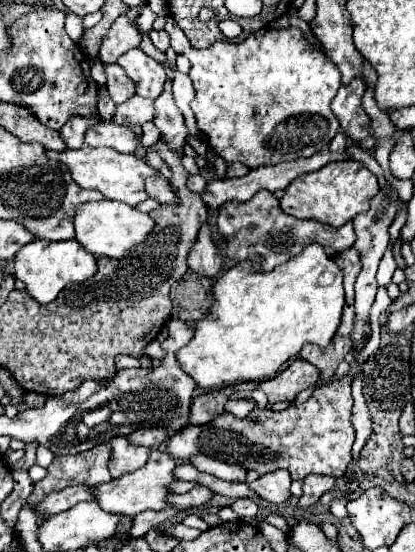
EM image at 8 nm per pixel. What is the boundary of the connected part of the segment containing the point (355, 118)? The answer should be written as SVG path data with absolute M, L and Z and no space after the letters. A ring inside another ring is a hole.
M353 77L349 85L343 85L331 103L331 111L341 123L341 129L353 141L361 141L371 133L371 121L365 113L361 99L365 93L363 77Z

